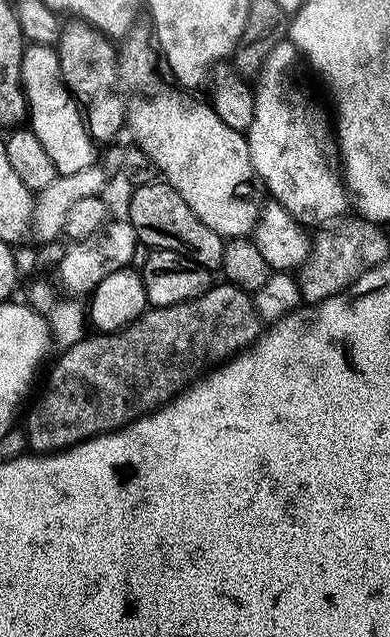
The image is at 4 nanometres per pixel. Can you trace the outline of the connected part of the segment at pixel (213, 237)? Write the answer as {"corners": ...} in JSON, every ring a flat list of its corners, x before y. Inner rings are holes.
{"corners":[[157,181,147,183,141,187,132,187,132,196,128,199,128,212,126,218,136,230,136,238,145,248,157,251,173,251,179,255,187,255,199,267,209,269,219,268,224,256,225,238,210,225,202,225,198,217,194,217,194,209,178,197,178,193,169,183]]}

